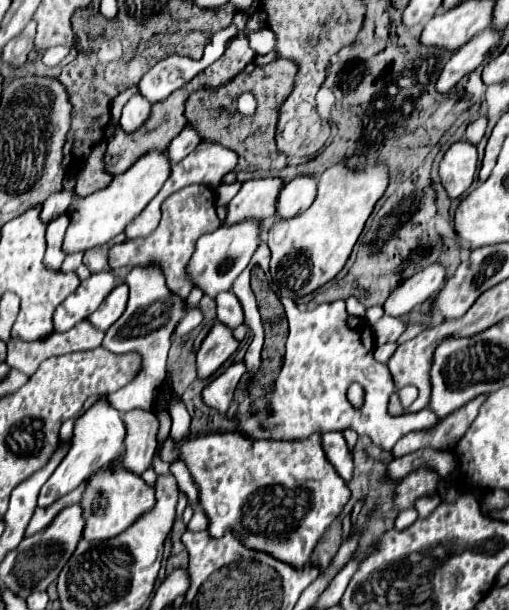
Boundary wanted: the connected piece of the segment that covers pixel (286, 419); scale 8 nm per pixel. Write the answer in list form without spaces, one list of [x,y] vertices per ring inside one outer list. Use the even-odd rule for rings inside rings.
[[[281,298],[281,302],[289,322],[289,336],[285,342],[285,364],[269,394],[269,434],[279,440],[293,440],[307,438],[313,432],[325,434],[351,428],[359,436],[369,436],[383,450],[391,450],[405,434],[429,430],[439,422],[429,408],[400,416],[387,412],[389,396],[396,391],[392,376],[385,364],[373,358],[375,342],[369,324],[349,316],[343,300],[305,312],[289,298]],[[353,382],[365,388],[361,408],[353,408],[347,400],[347,388]]]

